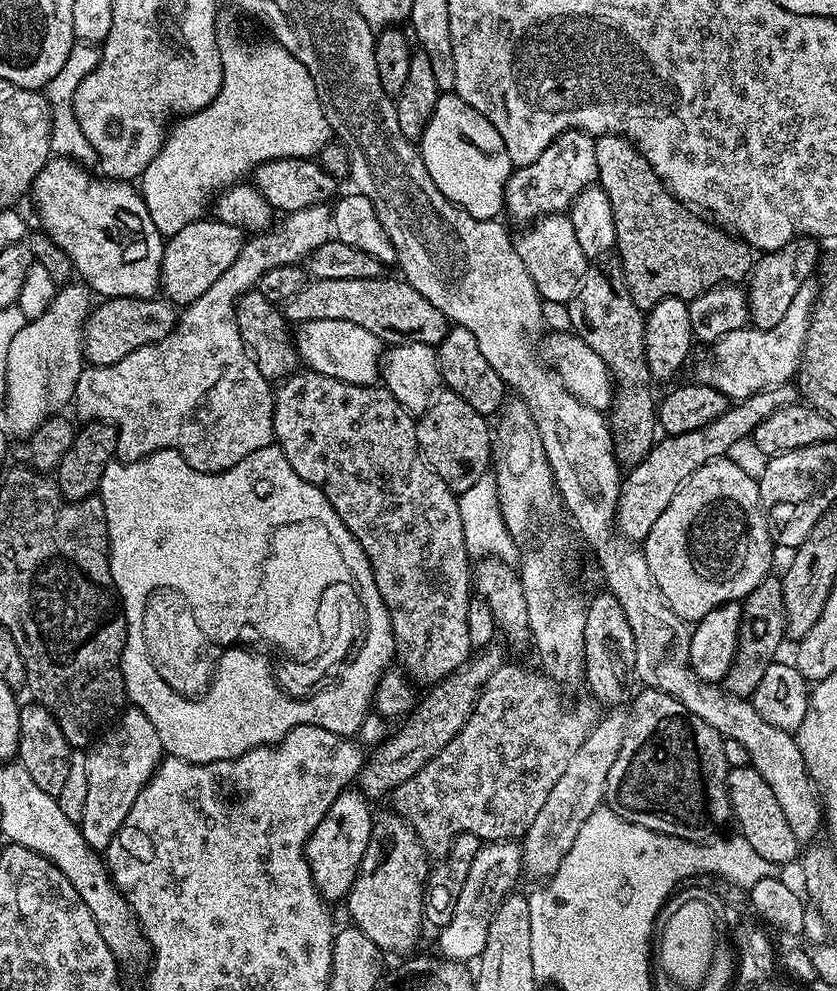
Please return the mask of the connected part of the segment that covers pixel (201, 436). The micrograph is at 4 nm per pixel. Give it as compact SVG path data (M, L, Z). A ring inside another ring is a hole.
M327 203L287 213L281 220L271 230L245 239L238 258L230 262L230 270L226 270L226 274L222 274L222 278L218 278L202 298L179 313L176 329L162 338L162 342L142 346L126 354L122 362L114 362L110 366L85 367L76 383L74 409L81 416L81 421L100 420L103 424L115 426L118 434L116 456L119 459L125 462L141 460L158 450L173 448L194 470L224 472L242 462L242 458L254 454L254 450L262 450L273 443L274 388L260 373L242 342L242 334L238 334L236 302L259 285L266 270L307 261L318 246L334 236L332 210Z

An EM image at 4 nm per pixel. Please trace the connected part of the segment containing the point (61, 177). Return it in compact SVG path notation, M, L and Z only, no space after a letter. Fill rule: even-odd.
M66 156L48 159L46 166L42 166L42 170L32 181L30 189L30 197L32 196L33 202L36 203L36 216L40 219L39 227L59 248L66 250L75 275L87 284L97 297L155 297L160 288L165 237L160 235L158 226L154 226L146 210L146 202L131 183L96 176L91 176L88 170Z

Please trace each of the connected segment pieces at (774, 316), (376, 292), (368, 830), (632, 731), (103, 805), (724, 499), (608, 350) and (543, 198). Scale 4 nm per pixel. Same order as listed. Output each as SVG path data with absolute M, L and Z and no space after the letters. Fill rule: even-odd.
M796 236L786 246L776 252L765 252L752 265L752 271L746 281L748 297L748 314L751 327L773 328L778 326L782 314L790 306L794 294L809 283L812 271L820 260L820 248L810 236ZM761 259L761 260L760 260Z
M384 276L378 278L330 278L329 280L309 279L308 284L294 298L290 298L282 306L284 319L293 325L299 326L311 320L322 318L339 318L341 322L354 322L357 326L363 326L370 330L385 345L395 346L406 343L424 343L438 346L446 338L450 327L450 321L444 317L442 310L434 306L434 302L426 302L414 286L410 286L403 278L388 280Z
M345 790L341 792L339 798L333 802L330 810L326 810L322 822L318 822L315 830L308 835L308 842L304 845L304 853L308 859L308 865L312 871L316 888L320 891L325 901L343 901L345 897L347 897L348 891L352 888L352 884L356 881L356 875L360 869L362 858L366 854L366 846L370 842L370 834L372 833L374 815L372 816L371 806L373 805L363 792L359 790Z
M644 688L641 696L631 701L632 717L628 720L628 729L624 732L624 737L618 741L618 758L614 758L614 766L610 766L610 774L606 780L606 790L604 798L607 807L614 810L614 814L618 814L626 822L642 826L646 830L654 830L661 832L667 836L676 836L681 842L704 842L709 839L724 823L732 820L732 807L730 806L730 798L728 797L728 763L726 762L726 754L724 753L724 737L720 733L714 731L710 726L706 726L706 722L702 722L702 718L698 718L698 714L690 714L690 710L686 710L686 706L682 706L682 702L678 702L674 698L670 698L664 692L656 692L652 688Z
M135 706L127 707L117 721L87 749L83 757L87 780L86 801L78 823L83 838L96 852L102 854L108 850L130 807L156 772L163 757L161 738L154 724Z
M732 458L711 460L674 494L670 506L662 510L662 518L654 522L650 534L642 541L642 547L650 574L654 574L654 582L658 582L658 590L662 590L666 602L670 602L670 610L674 610L678 618L695 622L718 606L743 601L750 590L769 575L774 549L757 477L735 464Z
M612 262L605 268L589 267L578 294L567 303L572 332L580 336L606 362L614 381L614 395L610 409L612 448L616 459L625 469L633 468L650 451L658 432L657 397L652 397L654 381L648 370L648 355L644 341L645 313L628 293L628 283L623 278L619 263Z
M569 128L544 151L530 166L516 168L504 191L507 215L516 220L535 222L542 216L564 214L571 209L576 196L586 187L597 183L600 171L596 157L596 137L577 128Z

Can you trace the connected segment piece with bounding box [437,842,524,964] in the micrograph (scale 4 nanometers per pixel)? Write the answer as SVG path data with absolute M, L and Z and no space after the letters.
M488 842L480 847L474 862L470 862L470 874L466 874L466 882L462 882L454 916L437 935L438 946L445 959L465 964L479 959L485 949L490 922L501 902L515 889L512 887L522 877L523 867L524 853L519 843Z

